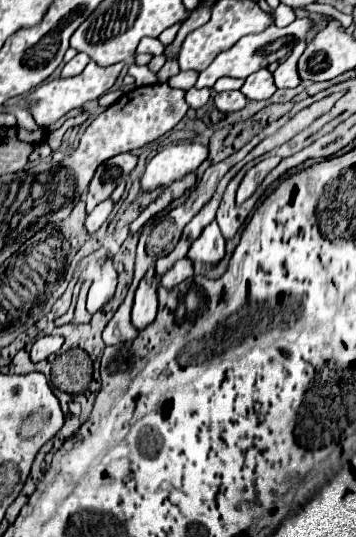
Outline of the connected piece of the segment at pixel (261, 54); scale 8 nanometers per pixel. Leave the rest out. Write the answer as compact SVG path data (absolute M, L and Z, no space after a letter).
M295 19L289 27L275 27L275 25L269 25L263 33L259 35L249 35L241 41L237 41L237 45L233 45L229 51L223 51L217 55L217 59L213 59L213 63L199 73L199 79L195 83L197 89L203 89L203 87L213 87L217 79L221 77L237 77L237 79L247 79L251 73L259 71L259 69L265 69L267 65L283 59L285 55L291 53L293 49L293 43L299 41L299 39L307 39L309 31L313 29L313 23L309 19Z

